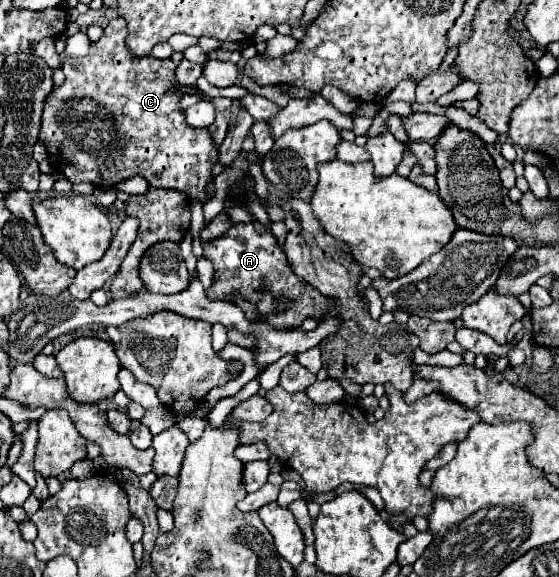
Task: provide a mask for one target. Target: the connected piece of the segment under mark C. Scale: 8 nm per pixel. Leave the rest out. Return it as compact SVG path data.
M113 18L107 28L105 28L105 34L91 44L91 50L87 56L83 58L77 58L77 56L67 56L65 62L63 62L63 74L65 74L65 82L61 86L53 86L51 94L47 94L47 102L43 106L43 114L41 114L41 130L39 130L39 142L45 144L47 148L47 154L49 154L49 162L51 166L65 174L65 178L71 182L71 184L77 184L77 182L89 182L97 188L111 188L111 186L117 186L119 182L131 178L131 176L145 176L149 180L149 184L153 188L167 188L167 190L177 190L177 192L183 192L187 194L189 198L193 200L201 200L201 202L207 202L209 196L205 194L205 186L211 178L211 168L213 164L217 162L219 158L219 152L217 148L213 146L213 140L211 140L211 134L207 128L193 128L185 122L185 114L179 106L181 102L181 96L183 92L179 92L179 82L175 78L175 64L171 60L159 60L159 58L145 58L143 62L131 62L131 58L127 58L127 46L125 46L125 36L127 36L127 26L123 22L123 18Z

